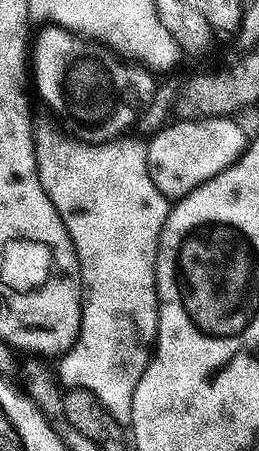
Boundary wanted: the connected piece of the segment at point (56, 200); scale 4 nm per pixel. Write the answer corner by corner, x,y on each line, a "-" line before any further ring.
48,120
42,121
41,124
39,121
34,128
38,178
42,182
42,190
46,190
50,202
60,212
62,222
68,231
68,237
72,240
72,248
77,251
77,258
80,263
80,278
83,284
84,297
80,333
77,334
76,341
72,343
71,348
59,357
60,372
58,370
58,380
61,385
67,386
69,389
85,388
87,392
98,398
98,402
102,402
104,409
119,424
128,426
132,422
134,390
138,386
149,360
153,359
154,356
153,345
156,342
156,327
160,317
160,299
156,293
156,251
160,245
160,231
170,211
170,200
169,197
164,196
156,189
150,178
148,173
148,146
143,139
141,141
131,140
131,135
125,134
115,140
108,140
105,144
87,144
84,139
77,138
67,131
65,132
60,128
55,128

